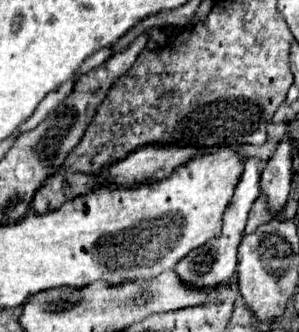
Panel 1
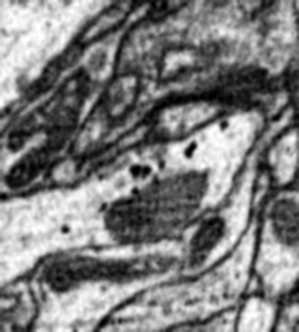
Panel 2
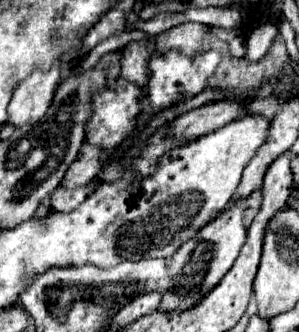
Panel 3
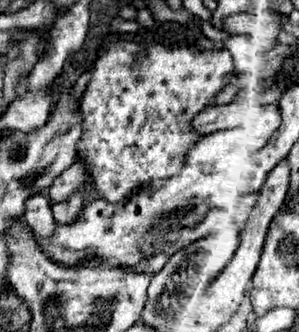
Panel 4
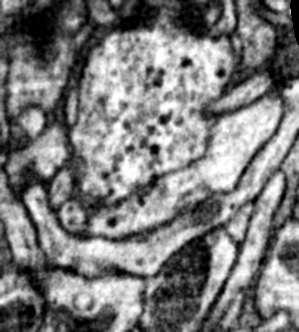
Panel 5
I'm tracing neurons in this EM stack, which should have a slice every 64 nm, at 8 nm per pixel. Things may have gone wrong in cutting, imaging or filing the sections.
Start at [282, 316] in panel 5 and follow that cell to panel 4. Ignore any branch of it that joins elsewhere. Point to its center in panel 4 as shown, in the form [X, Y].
[276, 320]

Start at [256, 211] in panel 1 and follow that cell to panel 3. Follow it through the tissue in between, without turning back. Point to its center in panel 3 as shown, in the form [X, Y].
[254, 203]

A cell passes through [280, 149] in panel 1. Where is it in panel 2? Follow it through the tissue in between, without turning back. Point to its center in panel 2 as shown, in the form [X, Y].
[284, 155]

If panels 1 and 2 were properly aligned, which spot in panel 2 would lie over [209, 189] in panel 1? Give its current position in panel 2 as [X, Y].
[221, 153]

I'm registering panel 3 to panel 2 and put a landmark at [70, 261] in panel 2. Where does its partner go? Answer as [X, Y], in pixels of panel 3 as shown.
[70, 282]

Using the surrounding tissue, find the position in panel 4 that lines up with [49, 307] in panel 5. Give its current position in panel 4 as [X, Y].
[42, 311]

